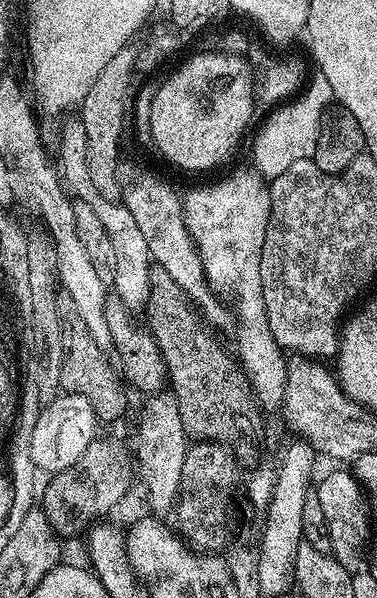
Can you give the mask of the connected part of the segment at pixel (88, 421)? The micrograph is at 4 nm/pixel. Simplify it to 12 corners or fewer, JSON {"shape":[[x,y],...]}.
{"shape":[[82,395],[45,404],[30,435],[41,474],[66,471],[97,436]]}

